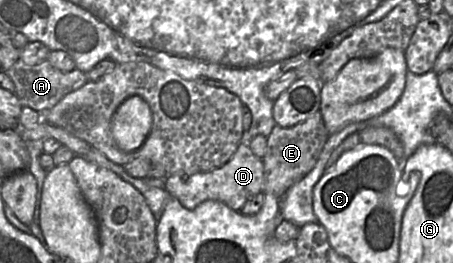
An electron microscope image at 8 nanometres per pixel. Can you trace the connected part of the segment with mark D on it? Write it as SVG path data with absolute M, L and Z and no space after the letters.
M240 144L232 158L223 166L192 175L168 175L164 186L172 197L189 210L204 201L215 200L240 211L250 198L264 192L264 163L262 158L254 155L249 144Z

